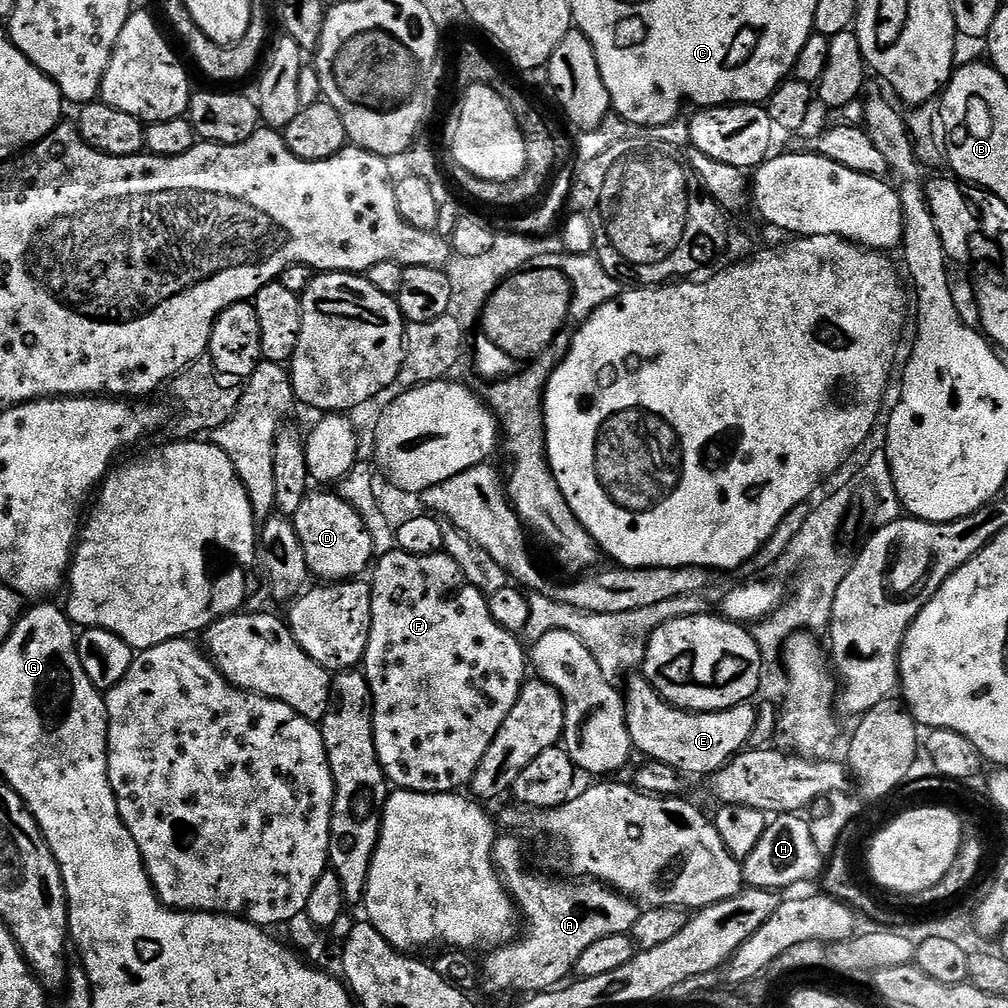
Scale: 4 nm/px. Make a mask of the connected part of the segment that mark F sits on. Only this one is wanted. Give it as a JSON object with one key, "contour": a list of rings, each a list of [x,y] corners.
{"contour":[[[395,550],[379,557],[371,569],[370,587],[372,589],[372,617],[370,618],[370,634],[366,654],[362,661],[362,671],[372,691],[372,725],[374,726],[374,742],[378,762],[387,776],[389,785],[406,792],[456,792],[463,786],[471,785],[474,774],[478,770],[478,762],[490,750],[490,742],[494,742],[494,734],[506,722],[506,714],[514,710],[514,702],[518,702],[520,692],[526,683],[526,648],[519,644],[517,637],[507,632],[491,617],[488,596],[470,584],[459,569],[458,562],[441,550],[419,556],[416,553]]]}

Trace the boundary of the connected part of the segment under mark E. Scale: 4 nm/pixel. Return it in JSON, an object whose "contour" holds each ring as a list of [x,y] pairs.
{"contour":[[[636,674],[636,677],[629,682],[628,692],[623,693],[623,700],[626,726],[629,728],[633,749],[637,753],[641,752],[649,761],[675,768],[681,774],[689,772],[692,776],[711,777],[712,773],[717,772],[719,768],[729,764],[737,754],[745,751],[749,747],[748,739],[756,732],[755,703],[739,704],[717,712],[686,712],[663,700],[659,692],[652,687],[652,683],[640,674]]]}

